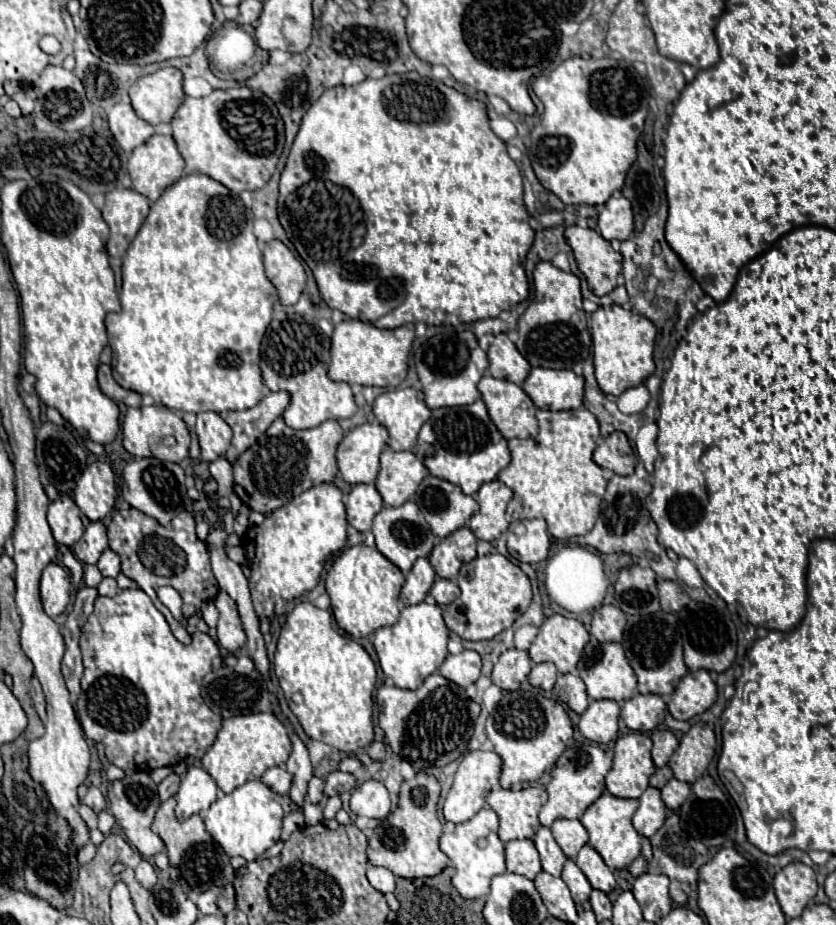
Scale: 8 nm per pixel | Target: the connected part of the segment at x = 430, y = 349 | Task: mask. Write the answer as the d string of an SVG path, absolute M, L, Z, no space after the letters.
M460 330L454 334L436 334L426 340L414 352L414 366L422 384L424 400L430 410L444 406L464 406L480 400L480 392L476 388L478 380L488 368L486 352L478 346L476 336L470 330Z

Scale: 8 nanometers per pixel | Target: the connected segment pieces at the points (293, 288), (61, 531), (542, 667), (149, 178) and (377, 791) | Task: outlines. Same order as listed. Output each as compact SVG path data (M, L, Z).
M280 240L268 242L262 252L266 276L274 284L280 302L284 306L296 304L306 286L306 272L302 264Z
M66 494L48 506L48 524L58 546L74 546L84 532L80 510Z
M552 662L534 664L534 666L532 666L532 672L530 672L530 676L528 676L530 684L532 684L534 688L544 690L544 692L550 692L550 690L552 690L556 678L558 678L558 670L556 670L556 666L554 666Z
M154 134L140 144L128 160L128 174L136 192L152 202L160 198L160 194L184 174L184 160L174 138Z
M366 780L364 784L352 790L350 810L356 816L366 818L386 818L390 814L390 798L388 790L378 780Z

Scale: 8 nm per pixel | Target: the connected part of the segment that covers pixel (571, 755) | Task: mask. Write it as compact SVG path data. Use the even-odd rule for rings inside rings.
M572 742L550 772L550 782L546 784L548 802L540 810L542 826L552 826L552 822L560 818L580 818L584 810L602 794L604 778L610 766L612 758L602 748L592 746L590 742Z

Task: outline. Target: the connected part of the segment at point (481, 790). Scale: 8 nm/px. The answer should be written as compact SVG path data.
M474 750L474 752L468 752L456 774L454 774L454 782L452 782L452 788L446 796L446 802L444 802L444 818L446 822L466 822L470 820L486 802L486 796L488 792L498 784L498 778L500 778L500 770L502 770L502 762L500 762L500 756L496 752L484 752L484 750Z

